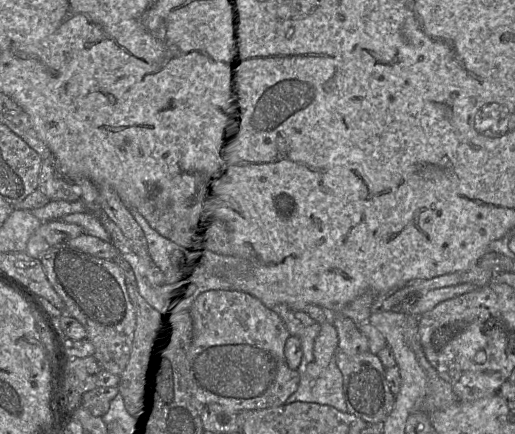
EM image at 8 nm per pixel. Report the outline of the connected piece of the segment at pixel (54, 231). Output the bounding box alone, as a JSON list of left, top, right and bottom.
[25,220,83,260]

